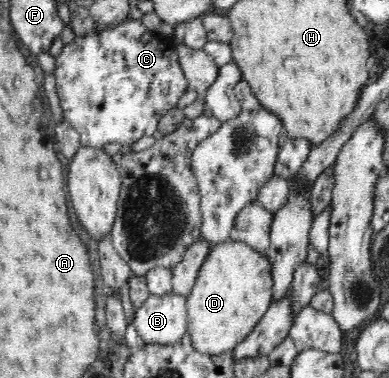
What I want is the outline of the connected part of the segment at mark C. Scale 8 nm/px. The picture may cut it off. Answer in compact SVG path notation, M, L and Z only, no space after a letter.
M140 19L122 22L110 30L94 30L86 36L76 36L74 42L64 45L55 58L55 86L64 119L80 133L81 144L132 144L139 138L152 136L162 116L177 107L178 100L189 89L178 59L172 41L158 38Z

